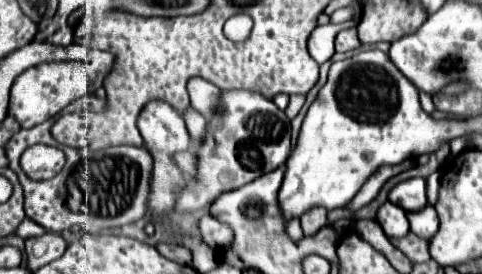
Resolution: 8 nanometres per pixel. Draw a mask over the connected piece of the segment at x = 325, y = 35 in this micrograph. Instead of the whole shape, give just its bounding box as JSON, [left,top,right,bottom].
[309,19,357,64]

